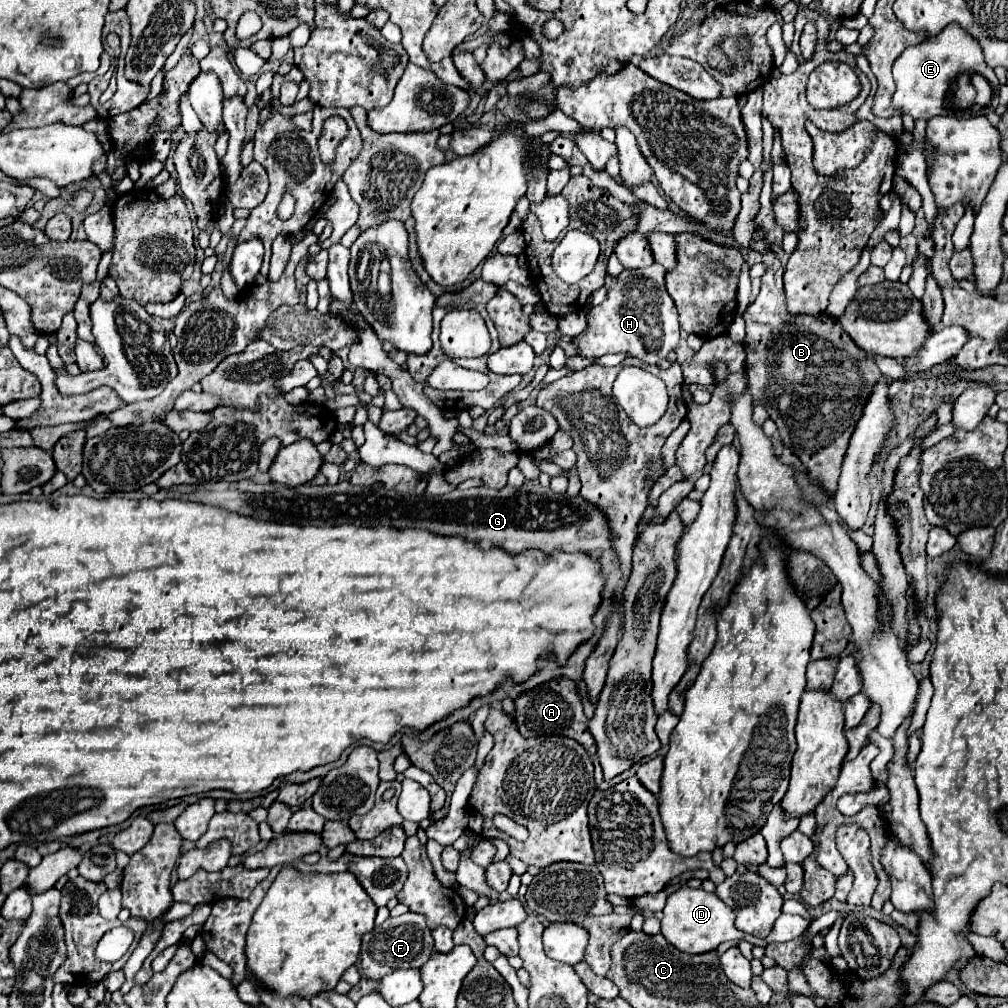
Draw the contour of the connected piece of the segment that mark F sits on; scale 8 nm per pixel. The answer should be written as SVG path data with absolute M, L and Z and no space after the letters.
M406 913L402 919L400 917L396 921L390 919L388 923L390 925L386 931L374 929L374 931L370 931L370 935L366 935L366 939L362 939L360 965L362 965L362 973L372 981L380 981L384 975L388 975L390 971L396 971L396 969L420 969L434 953L432 933L426 925L424 915Z

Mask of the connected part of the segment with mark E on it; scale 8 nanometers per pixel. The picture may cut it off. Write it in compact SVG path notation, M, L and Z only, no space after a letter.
M950 23L942 33L924 39L922 43L908 47L894 63L894 81L896 81L896 93L892 97L894 107L902 109L902 113L912 115L914 119L932 119L938 115L956 115L956 111L950 107L950 89L956 83L956 79L962 73L980 73L988 77L988 81L994 89L998 90L1000 83L994 75L994 71L986 65L982 47L978 39L968 35L958 23Z

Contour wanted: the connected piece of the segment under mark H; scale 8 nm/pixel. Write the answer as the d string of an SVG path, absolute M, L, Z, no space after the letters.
M658 263L642 271L622 271L618 279L608 275L606 301L588 313L588 331L574 341L580 355L602 357L604 353L628 353L630 357L638 357L648 365L656 365L660 359L666 359L668 351L676 349L678 345L680 327L678 311L666 291L664 275L666 269L658 267Z

